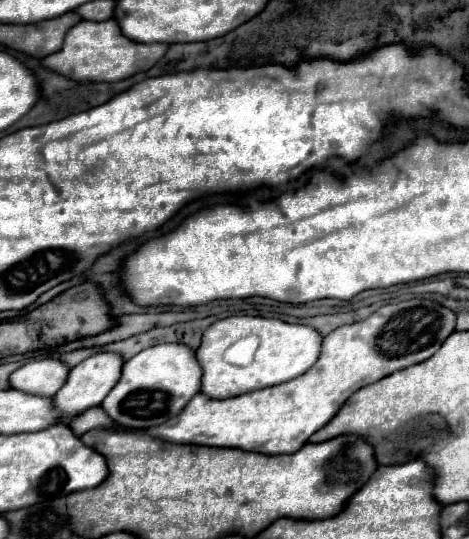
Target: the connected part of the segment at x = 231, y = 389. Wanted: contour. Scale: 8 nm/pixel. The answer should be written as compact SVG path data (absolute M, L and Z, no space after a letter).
M259 316L223 318L205 330L197 350L203 368L201 391L210 398L225 399L293 380L317 362L321 342L323 336L303 324L287 324Z

